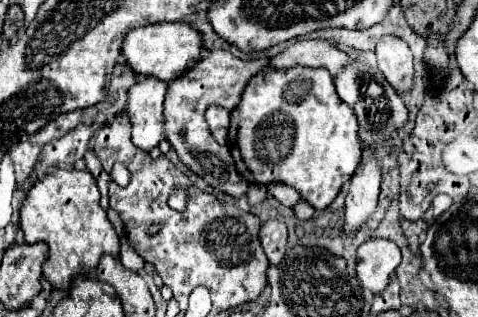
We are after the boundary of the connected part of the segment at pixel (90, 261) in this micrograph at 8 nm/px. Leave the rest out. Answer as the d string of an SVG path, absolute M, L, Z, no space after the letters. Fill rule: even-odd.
M58 170L54 176L36 182L20 208L20 228L28 244L48 244L50 256L44 264L44 278L54 290L68 292L74 278L86 276L86 272L98 266L104 254L120 256L120 238L100 208L100 190L88 170Z

